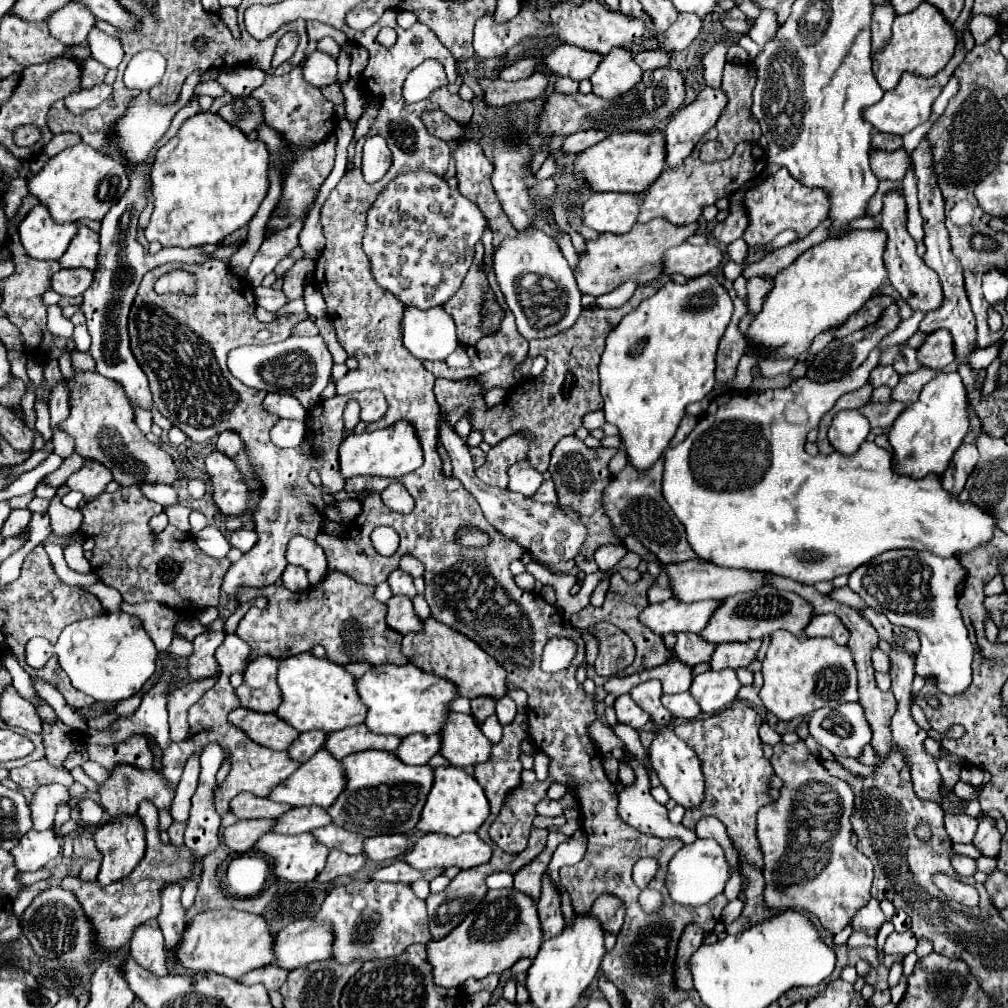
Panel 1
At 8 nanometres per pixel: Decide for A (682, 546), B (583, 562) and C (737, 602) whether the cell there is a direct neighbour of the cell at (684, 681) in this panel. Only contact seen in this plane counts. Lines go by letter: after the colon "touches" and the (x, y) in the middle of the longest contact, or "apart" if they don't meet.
A: apart
B: apart
C: apart

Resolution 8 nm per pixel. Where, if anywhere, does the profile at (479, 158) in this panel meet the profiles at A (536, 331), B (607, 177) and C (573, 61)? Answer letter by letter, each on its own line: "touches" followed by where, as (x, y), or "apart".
A: touches (507, 237)
B: apart
C: apart

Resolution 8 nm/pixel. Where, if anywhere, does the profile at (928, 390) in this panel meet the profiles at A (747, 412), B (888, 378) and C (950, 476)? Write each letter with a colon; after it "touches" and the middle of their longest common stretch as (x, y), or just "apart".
A: touches (909, 474)
B: apart
C: touches (952, 458)

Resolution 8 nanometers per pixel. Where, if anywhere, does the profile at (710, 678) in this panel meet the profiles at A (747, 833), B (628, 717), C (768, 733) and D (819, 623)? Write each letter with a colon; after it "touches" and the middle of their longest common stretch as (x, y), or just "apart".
A: touches (720, 711)
B: apart
C: apart
D: apart

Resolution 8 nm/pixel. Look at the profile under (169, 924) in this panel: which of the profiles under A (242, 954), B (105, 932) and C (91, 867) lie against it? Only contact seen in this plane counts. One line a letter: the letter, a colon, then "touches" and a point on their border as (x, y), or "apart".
A: touches (178, 942)
B: touches (160, 894)
C: apart

